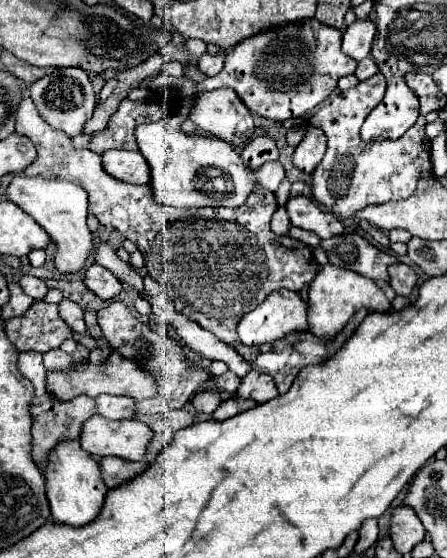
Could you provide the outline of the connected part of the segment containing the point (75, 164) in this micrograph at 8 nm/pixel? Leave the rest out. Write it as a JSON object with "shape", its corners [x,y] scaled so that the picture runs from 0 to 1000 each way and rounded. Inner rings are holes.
{"shape":[[[54,165],[54,176],[45,183],[40,194],[40,219],[36,219],[36,233],[45,244],[58,244],[76,254],[81,272],[85,272],[85,287],[58,301],[58,315],[103,315],[125,319],[125,323],[157,323],[166,330],[174,330],[179,337],[188,337],[201,351],[201,384],[215,387],[224,394],[228,405],[246,405],[260,409],[277,427],[295,430],[309,448],[318,452],[322,466],[327,466],[327,484],[331,495],[349,498],[358,505],[358,513],[367,516],[367,523],[389,538],[394,545],[394,559],[407,559],[412,566],[421,566],[425,573],[443,577],[456,591],[483,599],[497,613],[506,613],[510,620],[523,620],[528,631],[537,631],[537,638],[568,659],[582,663],[591,670],[604,670],[617,685],[617,695],[626,706],[635,706],[658,677],[667,674],[676,656],[694,656],[694,652],[716,652],[738,645],[765,620],[729,620],[720,609],[711,609],[707,602],[698,602],[694,595],[667,599],[667,613],[689,609],[689,616],[591,616],[591,620],[550,620],[532,609],[528,602],[528,584],[537,577],[537,570],[546,563],[555,563],[568,548],[586,545],[595,538],[595,530],[604,527],[604,484],[711,484],[711,470],[698,459],[698,448],[671,434],[658,430],[649,423],[622,423],[604,412],[604,394],[609,384],[617,380],[617,355],[609,344],[600,341],[573,341],[568,348],[555,351],[550,366],[537,373],[452,373],[452,376],[394,376],[394,373],[376,373],[362,369],[345,358],[345,344],[340,333],[291,333],[282,326],[264,326],[255,323],[233,301],[228,301],[228,283],[215,272],[201,269],[166,269],[157,244],[148,244],[143,237],[116,229],[112,222],[103,222],[103,215],[94,215],[94,208],[85,204],[76,183],[67,179],[63,165]],[[367,416],[367,423],[358,427],[358,441],[353,441],[353,419]]]}

